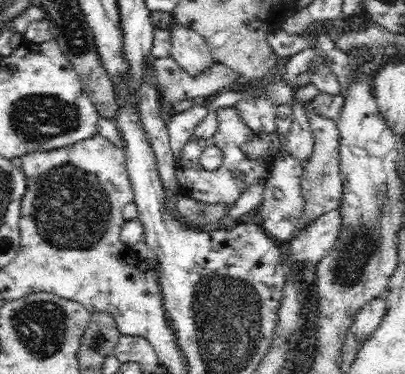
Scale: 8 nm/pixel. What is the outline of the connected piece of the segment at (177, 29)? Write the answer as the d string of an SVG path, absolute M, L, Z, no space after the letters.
M173 21L170 25L172 48L170 55L192 77L201 75L214 63L211 50L204 37L189 27L182 27Z

